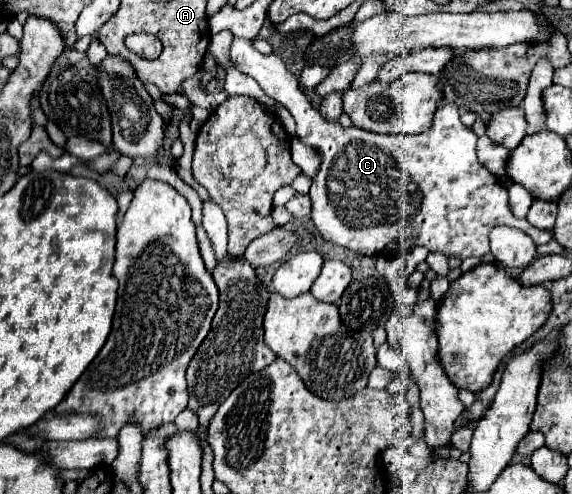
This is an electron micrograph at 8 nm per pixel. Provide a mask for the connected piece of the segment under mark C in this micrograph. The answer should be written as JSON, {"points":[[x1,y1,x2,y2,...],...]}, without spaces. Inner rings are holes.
{"points":[[234,38,232,48,230,48,230,62,232,62,232,66,234,66,236,70,240,70,240,72,252,76,252,78,260,84,260,88,262,88,270,98,278,100,280,104,284,104,284,106,288,108,288,112,290,112,290,114,294,116,294,120,296,120,298,138,300,138,304,144,310,144,310,146,314,146,314,148,320,152,322,164,320,164,318,174,316,174,314,180,312,180,310,200,312,200,312,220,314,220,318,232,322,234,322,238,324,238,326,242,332,242,332,244,342,246,342,248,348,248,348,250,352,250,352,252,370,252,370,254,378,254,378,252,392,250,392,248,426,246,430,252,442,252,442,254,446,254,446,256,460,256,460,258,478,256,478,258,480,258,480,256,484,256,484,254,488,252,488,234,490,234,490,230,492,230,494,226,514,226,514,228,526,232,536,244,546,244,546,242,550,242,550,240,554,238,554,236,552,236,552,234,554,234,552,230,538,230,538,228,534,228,528,220,516,218,516,216,512,214,512,210,510,210,510,206,508,206,508,190,506,190,504,186,500,186,500,182,494,178,494,174,490,174,490,172,478,162,478,158,476,158,476,140,478,140,478,136,476,136,470,128,466,128,466,126,460,122,460,110,458,110,458,106,454,106,454,104,450,104,450,102,442,102,442,106,438,106,438,110,436,110,436,114,434,114,434,120,432,120,430,130,426,130,426,132,422,132,422,134,374,134,374,132,368,132,368,130,362,130,362,128,356,128,356,126,344,128,340,122,326,122,326,118,322,118,320,110,316,110,316,108,312,106,310,98,300,90,300,84,298,84,296,74,288,68,288,64,286,64,278,54,268,54,268,56,264,56,264,54,260,54,258,50,252,48,250,40],[422,204,424,204,424,216,422,216,422,222,418,222,418,220,416,220,416,214,420,212]]}

